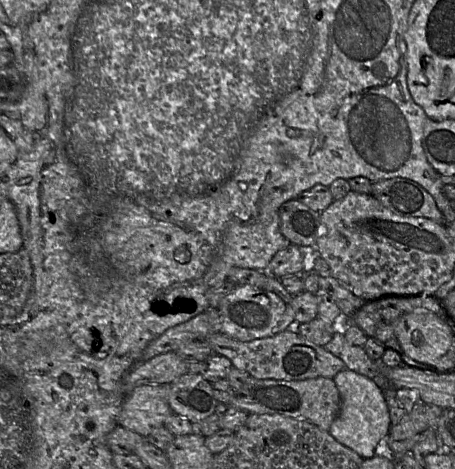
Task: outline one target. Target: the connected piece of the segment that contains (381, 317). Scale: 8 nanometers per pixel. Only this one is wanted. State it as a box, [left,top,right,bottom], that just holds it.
[351,297,439,366]

